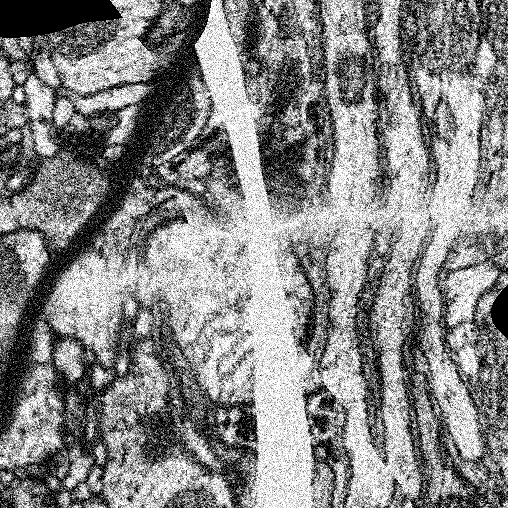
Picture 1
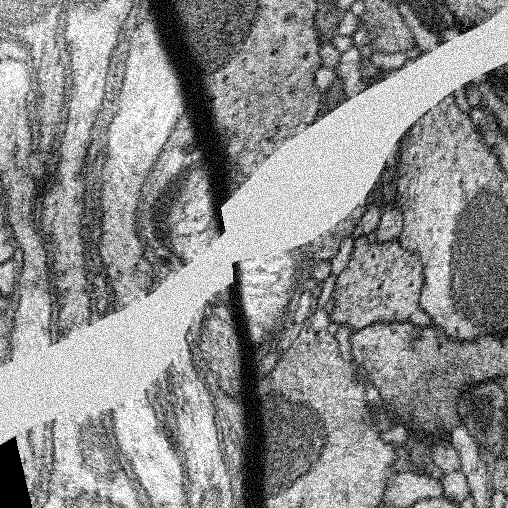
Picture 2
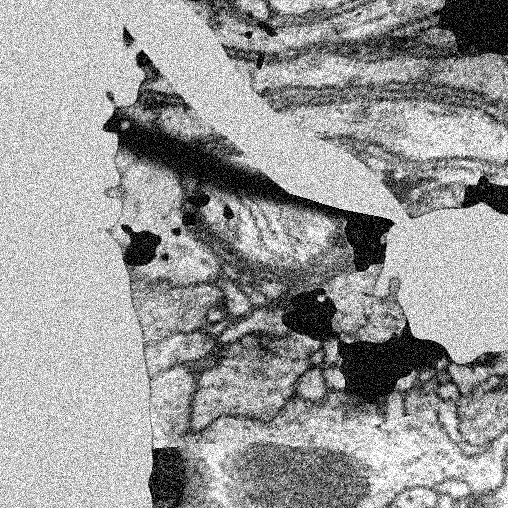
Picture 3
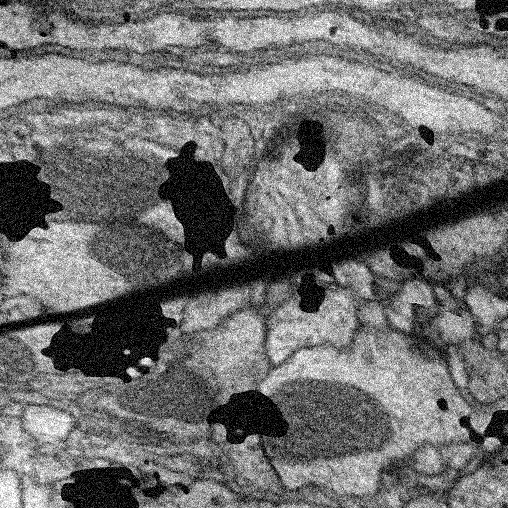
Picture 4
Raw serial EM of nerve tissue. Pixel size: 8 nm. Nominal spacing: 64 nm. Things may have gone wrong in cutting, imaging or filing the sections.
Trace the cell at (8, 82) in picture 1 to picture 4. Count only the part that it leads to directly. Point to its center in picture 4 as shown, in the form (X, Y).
(44, 424)

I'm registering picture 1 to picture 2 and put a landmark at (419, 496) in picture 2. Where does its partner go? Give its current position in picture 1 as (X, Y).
(104, 100)

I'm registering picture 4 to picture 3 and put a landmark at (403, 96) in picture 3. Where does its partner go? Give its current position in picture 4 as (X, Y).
(405, 77)

